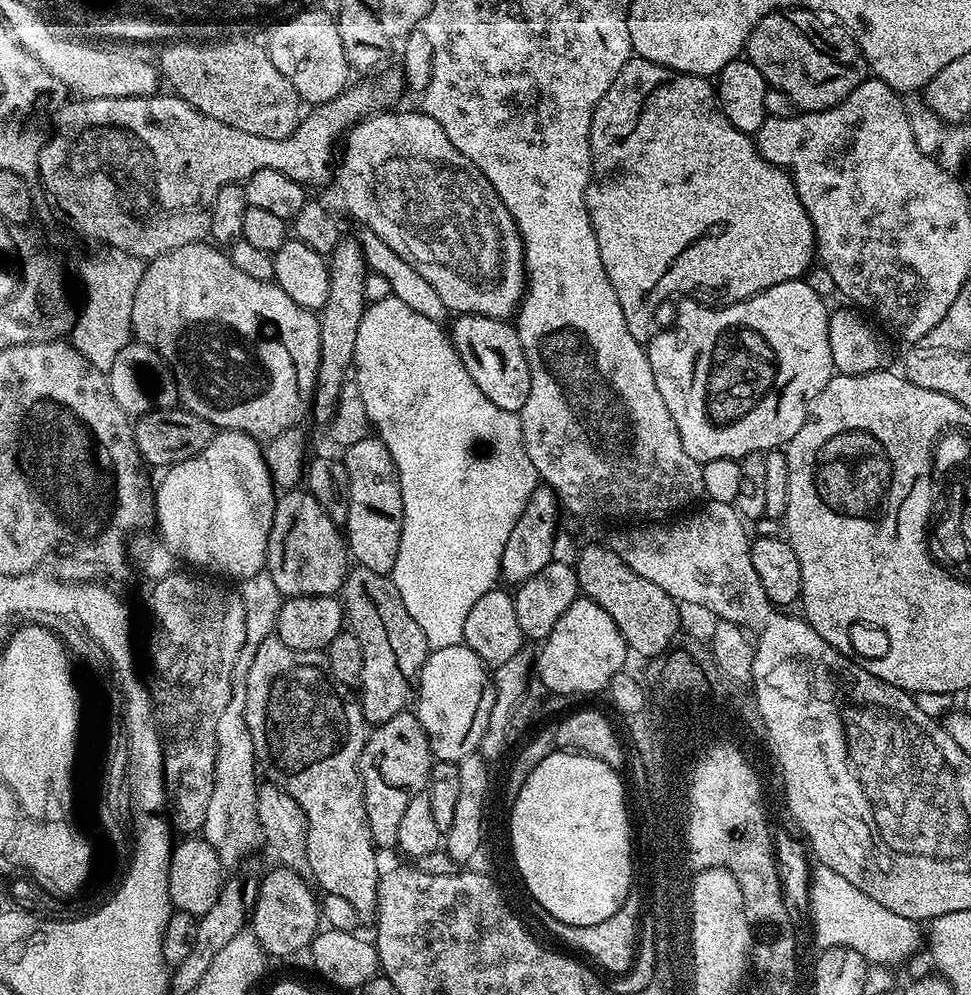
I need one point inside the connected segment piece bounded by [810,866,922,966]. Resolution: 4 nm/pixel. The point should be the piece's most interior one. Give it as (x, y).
(848, 917)

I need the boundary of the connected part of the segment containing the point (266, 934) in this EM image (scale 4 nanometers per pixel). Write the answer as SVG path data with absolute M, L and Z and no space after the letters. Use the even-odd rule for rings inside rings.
M276 866L276 869L265 878L260 897L255 897L254 907L250 912L250 928L256 933L258 942L265 953L272 956L292 956L309 947L312 939L322 928L322 908L318 896L312 893L313 885L304 881L301 873L292 868Z

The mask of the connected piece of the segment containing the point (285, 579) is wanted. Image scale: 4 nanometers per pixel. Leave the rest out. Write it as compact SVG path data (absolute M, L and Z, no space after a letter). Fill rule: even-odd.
M288 490L277 499L266 571L284 598L336 596L343 589L350 571L346 536L341 525L330 518L311 492Z

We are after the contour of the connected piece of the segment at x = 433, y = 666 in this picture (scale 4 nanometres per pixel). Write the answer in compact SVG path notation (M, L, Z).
M467 644L429 651L428 661L422 666L414 711L432 743L433 757L440 762L459 762L468 756L477 755L487 727L490 726L495 701L493 673Z

